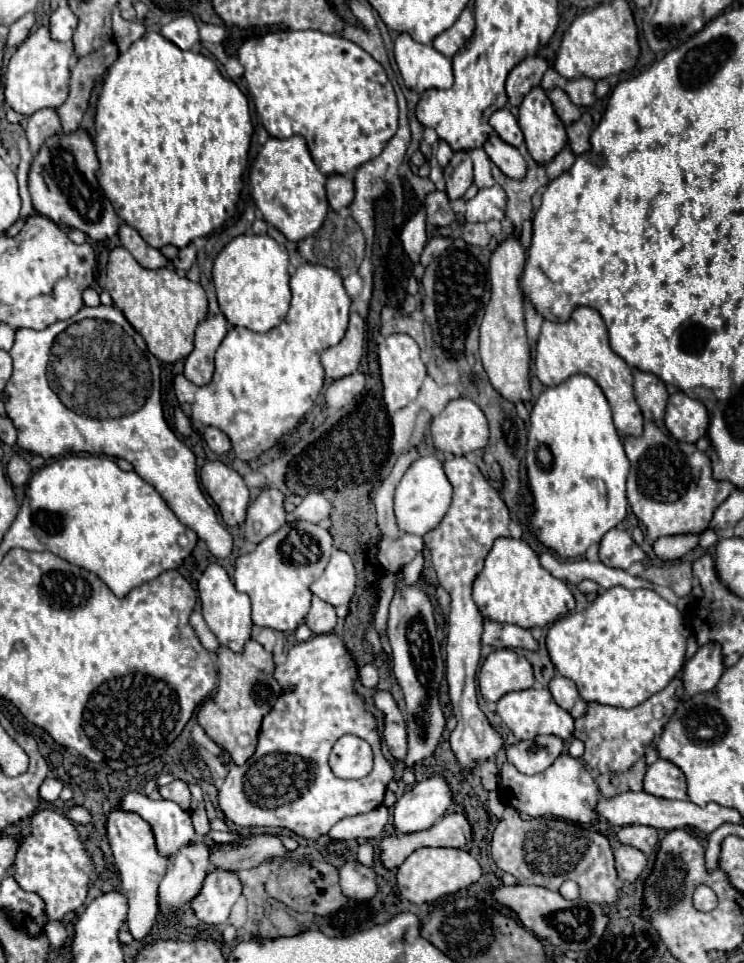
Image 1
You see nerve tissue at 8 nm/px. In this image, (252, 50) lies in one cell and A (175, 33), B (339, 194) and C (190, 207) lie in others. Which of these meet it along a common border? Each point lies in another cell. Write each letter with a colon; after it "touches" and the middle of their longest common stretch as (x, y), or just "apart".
A: apart
B: touches (337, 173)
C: touches (249, 100)

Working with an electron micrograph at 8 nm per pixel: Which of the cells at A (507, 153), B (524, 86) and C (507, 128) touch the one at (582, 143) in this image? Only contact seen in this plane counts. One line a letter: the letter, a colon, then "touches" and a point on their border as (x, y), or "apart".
A: apart
B: apart
C: apart

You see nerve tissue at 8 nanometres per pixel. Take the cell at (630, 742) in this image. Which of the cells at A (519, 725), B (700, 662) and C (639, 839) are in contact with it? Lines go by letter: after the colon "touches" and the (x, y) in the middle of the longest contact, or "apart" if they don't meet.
A: touches (573, 728)
B: touches (682, 686)
C: apart

